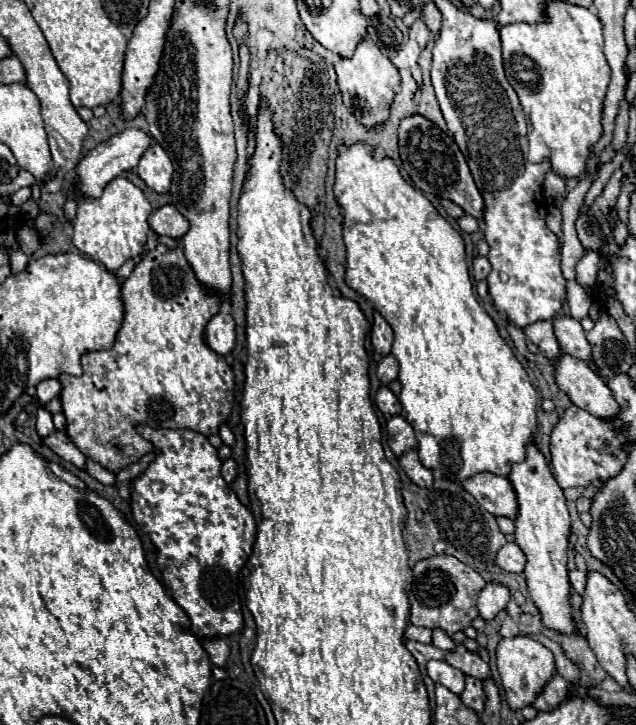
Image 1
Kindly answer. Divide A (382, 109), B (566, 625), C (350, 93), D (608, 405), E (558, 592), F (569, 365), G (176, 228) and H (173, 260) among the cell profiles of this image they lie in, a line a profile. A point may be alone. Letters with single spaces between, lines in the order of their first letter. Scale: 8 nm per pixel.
A C
B E
D F
G
H

